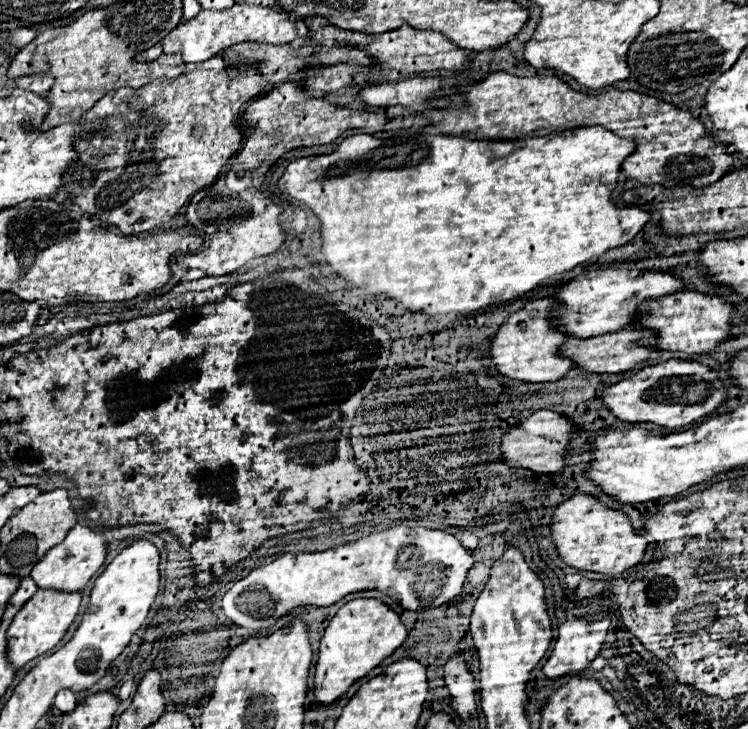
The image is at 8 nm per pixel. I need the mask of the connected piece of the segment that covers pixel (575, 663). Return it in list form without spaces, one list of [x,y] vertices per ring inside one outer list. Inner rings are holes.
[[[576,618],[572,622],[564,622],[558,628],[554,650],[542,668],[544,676],[550,680],[558,680],[572,672],[582,672],[584,668],[588,668],[602,650],[608,626],[608,620],[586,622]]]

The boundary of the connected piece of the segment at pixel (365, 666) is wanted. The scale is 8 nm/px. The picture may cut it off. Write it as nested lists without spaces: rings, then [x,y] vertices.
[[[356,598],[344,604],[330,620],[320,640],[320,654],[314,672],[314,702],[320,706],[330,706],[340,700],[356,680],[368,676],[376,666],[392,656],[404,638],[406,628],[402,620],[380,600]]]

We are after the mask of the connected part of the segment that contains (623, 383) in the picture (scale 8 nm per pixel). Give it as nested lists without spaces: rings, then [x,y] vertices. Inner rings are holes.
[[[668,360],[658,364],[648,364],[640,372],[622,378],[620,382],[608,386],[602,392],[602,404],[622,422],[638,424],[652,422],[664,428],[684,428],[712,414],[720,404],[724,404],[724,388],[708,366],[686,360]]]

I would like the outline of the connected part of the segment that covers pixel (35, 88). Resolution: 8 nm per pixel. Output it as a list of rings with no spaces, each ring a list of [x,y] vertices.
[[[48,74],[24,76],[24,78],[18,78],[18,80],[16,80],[16,88],[24,88],[24,90],[36,92],[36,94],[40,94],[40,96],[46,96],[48,90],[52,88],[52,84],[54,84],[54,78],[48,76]]]

